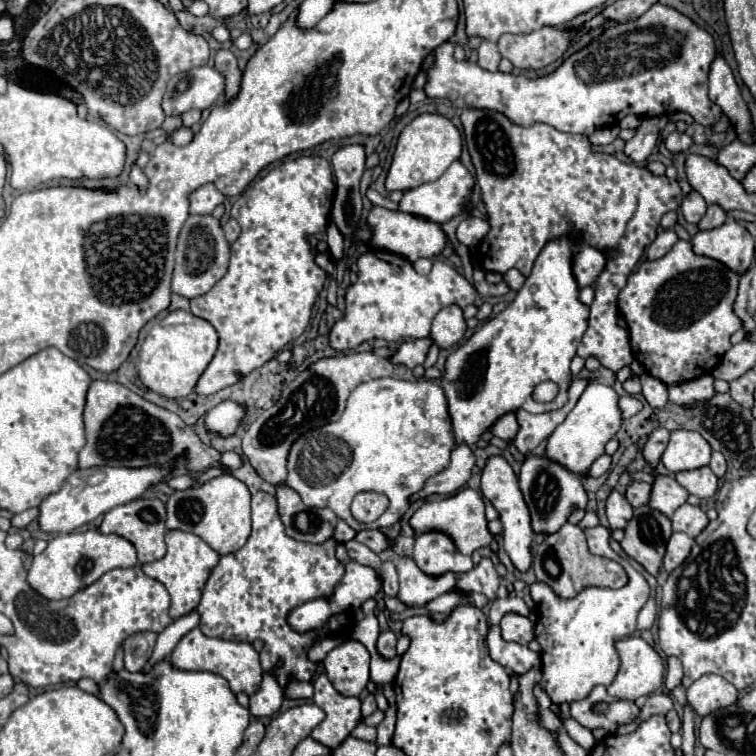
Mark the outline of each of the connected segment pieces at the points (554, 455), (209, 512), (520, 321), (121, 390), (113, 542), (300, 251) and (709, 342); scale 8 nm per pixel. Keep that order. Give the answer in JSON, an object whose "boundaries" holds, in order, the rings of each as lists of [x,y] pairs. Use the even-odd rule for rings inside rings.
{"boundaries":[[[[591,382],[583,390],[575,408],[567,414],[567,418],[549,436],[549,444],[545,450],[547,458],[551,458],[551,460],[567,466],[567,470],[583,476],[589,470],[589,466],[603,454],[605,444],[621,428],[623,418],[621,418],[621,410],[619,410],[617,402],[619,402],[619,394],[611,386],[605,386],[601,382]]],[[[223,474],[205,482],[199,488],[189,488],[183,492],[173,492],[167,500],[167,528],[193,532],[203,538],[215,552],[231,554],[239,550],[249,534],[251,534],[251,492],[247,486],[233,478],[231,474]]],[[[567,234],[549,240],[515,300],[501,314],[487,320],[447,358],[439,384],[449,402],[457,444],[477,444],[481,434],[507,412],[525,408],[527,412],[541,414],[567,404],[571,384],[569,362],[577,352],[589,320],[589,306],[579,300],[579,284],[573,276],[575,246],[577,238],[569,238]],[[545,380],[555,382],[559,394],[547,404],[535,402],[531,398],[533,388]]],[[[93,380],[87,392],[83,416],[87,444],[79,454],[79,468],[153,466],[155,462],[171,462],[171,458],[177,458],[179,454],[183,454],[183,450],[187,450],[187,468],[191,472],[203,472],[215,462],[221,462],[231,470],[243,464],[243,458],[235,452],[219,454],[211,446],[205,446],[175,412],[155,406],[153,402],[137,396],[117,382]]],[[[99,530],[69,532],[55,536],[47,544],[47,548],[33,558],[27,582],[47,600],[61,600],[71,598],[75,592],[93,584],[99,576],[113,568],[129,568],[135,564],[137,564],[135,546],[117,534],[101,534]]],[[[301,156],[277,166],[237,198],[231,208],[231,216],[241,224],[241,236],[231,244],[229,270],[207,294],[191,300],[191,312],[211,322],[219,334],[219,348],[195,386],[197,394],[209,396],[239,382],[239,378],[247,376],[255,368],[261,368],[265,362],[275,358],[279,350],[305,332],[311,318],[311,308],[327,278],[325,270],[315,264],[305,234],[327,230],[333,194],[335,182],[331,164],[319,156]]],[[[679,240],[659,260],[645,260],[619,292],[619,310],[629,326],[635,360],[667,386],[711,374],[731,348],[731,334],[743,328],[733,312],[737,286],[737,272],[695,254],[687,240]]]]}

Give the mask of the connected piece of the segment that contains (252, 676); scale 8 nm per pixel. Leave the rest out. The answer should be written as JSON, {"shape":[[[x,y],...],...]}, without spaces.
{"shape":[[[199,628],[191,630],[189,634],[185,634],[181,638],[181,642],[175,646],[169,660],[179,670],[207,670],[207,672],[215,672],[215,674],[223,676],[229,682],[233,694],[245,692],[251,696],[261,686],[263,670],[259,664],[259,654],[255,652],[255,648],[251,644],[229,642],[229,640],[221,640],[221,638],[209,638]]]}

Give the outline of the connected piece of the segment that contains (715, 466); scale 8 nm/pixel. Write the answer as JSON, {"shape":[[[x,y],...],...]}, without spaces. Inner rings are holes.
{"shape":[[[713,452],[713,458],[711,458],[711,462],[709,462],[709,468],[715,472],[717,478],[723,478],[723,474],[725,474],[725,470],[727,470],[727,464],[725,464],[723,454]]]}

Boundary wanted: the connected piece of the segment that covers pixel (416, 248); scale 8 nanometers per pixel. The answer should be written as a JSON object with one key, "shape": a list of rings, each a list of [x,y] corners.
{"shape":[[[373,206],[371,212],[369,212],[367,222],[373,228],[371,246],[395,252],[399,256],[405,256],[409,262],[415,262],[419,258],[433,258],[433,256],[441,254],[441,250],[447,246],[447,236],[441,230],[439,224],[435,224],[431,220],[425,220],[425,218],[419,218],[419,216],[413,216],[413,214],[391,212],[387,208]]]}

